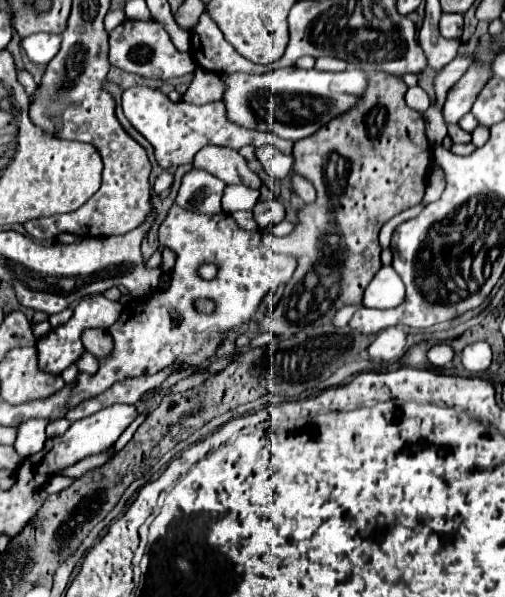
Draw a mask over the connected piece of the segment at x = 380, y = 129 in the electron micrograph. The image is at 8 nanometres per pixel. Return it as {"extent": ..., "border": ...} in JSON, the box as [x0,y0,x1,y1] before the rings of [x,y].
{"extent":[259,72,431,338],"border":[[[375,72],[371,74],[371,82],[367,92],[363,94],[363,100],[353,110],[337,116],[319,132],[293,144],[293,172],[315,186],[317,202],[305,204],[305,208],[299,212],[299,222],[289,236],[279,238],[259,228],[261,240],[267,248],[271,248],[275,254],[293,254],[299,260],[291,282],[285,286],[283,298],[261,320],[261,326],[267,332],[287,338],[297,334],[307,324],[327,324],[341,306],[361,304],[363,290],[381,270],[381,246],[377,242],[381,226],[395,214],[421,202],[427,186],[425,178],[431,166],[431,146],[425,138],[423,114],[411,110],[405,104],[405,90],[407,86],[397,76],[391,76],[387,72]]]}

